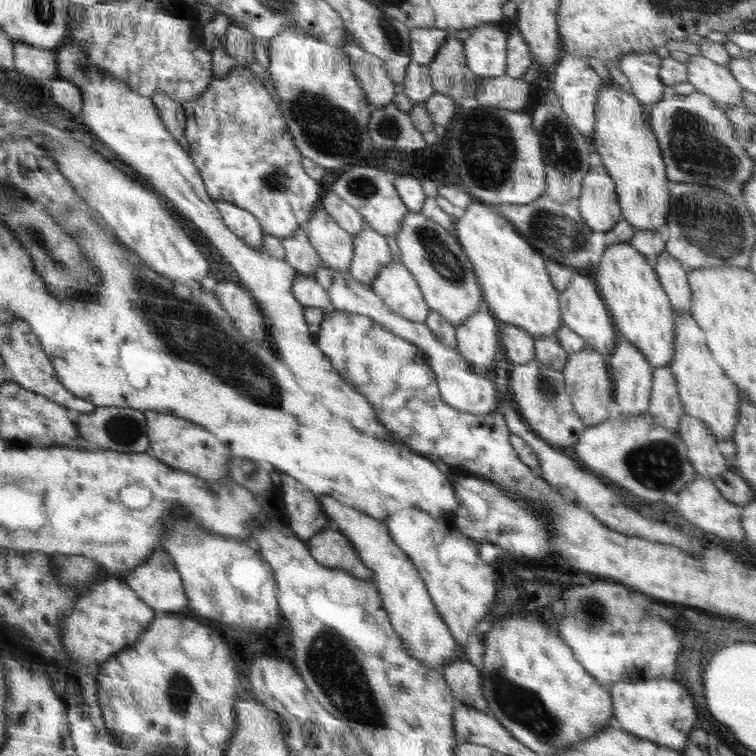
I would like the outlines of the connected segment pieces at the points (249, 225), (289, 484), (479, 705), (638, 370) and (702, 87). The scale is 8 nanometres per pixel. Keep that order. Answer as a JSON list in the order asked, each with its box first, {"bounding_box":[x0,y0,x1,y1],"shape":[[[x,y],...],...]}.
[{"bounding_box":[214,200,265,250],"shape":[[[214,200],[216,208],[220,211],[223,223],[248,246],[263,250],[265,233],[257,218],[244,208],[232,204],[231,201]]]},{"bounding_box":[280,474,329,542],"shape":[[[281,474],[280,490],[284,500],[284,514],[288,520],[288,529],[292,529],[296,536],[307,542],[316,533],[326,529],[329,524],[328,517],[322,512],[322,505],[315,495],[304,483]]]},{"bounding_box":[441,657,489,713],"shape":[[[461,657],[448,662],[441,670],[457,703],[489,713],[488,702],[484,700],[480,669]]]},{"bounding_box":[607,337,653,418],"shape":[[[619,337],[613,352],[607,356],[608,368],[613,380],[615,401],[620,406],[620,414],[630,416],[630,418],[644,414],[649,408],[653,367],[641,353],[634,344]]]},{"bounding_box":[686,55,743,108],"shape":[[[702,55],[690,56],[686,63],[688,78],[697,92],[710,96],[720,108],[732,107],[743,102],[742,87],[729,68],[712,62]]]}]

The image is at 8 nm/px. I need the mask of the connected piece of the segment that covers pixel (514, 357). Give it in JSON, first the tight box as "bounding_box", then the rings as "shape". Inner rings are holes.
{"bounding_box":[502,323,535,364],"shape":[[[502,323],[502,342],[512,364],[526,364],[535,359],[534,339],[523,329]]]}

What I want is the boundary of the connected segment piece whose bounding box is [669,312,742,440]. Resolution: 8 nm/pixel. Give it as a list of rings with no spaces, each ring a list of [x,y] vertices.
[[[678,312],[674,318],[674,332],[675,356],[672,362],[669,362],[669,368],[676,379],[684,413],[702,420],[717,439],[732,439],[742,392],[714,361],[703,330],[696,321],[688,314]]]

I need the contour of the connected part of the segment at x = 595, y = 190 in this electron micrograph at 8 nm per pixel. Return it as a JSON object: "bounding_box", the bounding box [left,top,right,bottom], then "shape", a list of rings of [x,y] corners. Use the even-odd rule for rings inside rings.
{"bounding_box":[577,165,623,231],"shape":[[[603,165],[588,170],[577,199],[580,201],[579,213],[592,231],[611,231],[623,218],[614,180]]]}

